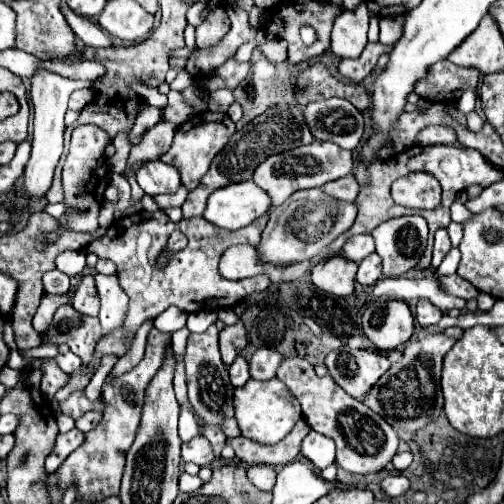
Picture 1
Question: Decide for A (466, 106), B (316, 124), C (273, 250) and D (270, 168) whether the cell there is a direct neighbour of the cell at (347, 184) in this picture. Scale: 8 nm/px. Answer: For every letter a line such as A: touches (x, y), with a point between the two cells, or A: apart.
A: apart
B: apart
C: touches (335, 197)
D: touches (336, 179)

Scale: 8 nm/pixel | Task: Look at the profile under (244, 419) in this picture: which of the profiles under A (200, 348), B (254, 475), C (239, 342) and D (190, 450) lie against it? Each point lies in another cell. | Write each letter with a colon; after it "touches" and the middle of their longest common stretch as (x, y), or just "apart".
A: touches (232, 403)
B: apart
C: apart
D: apart

